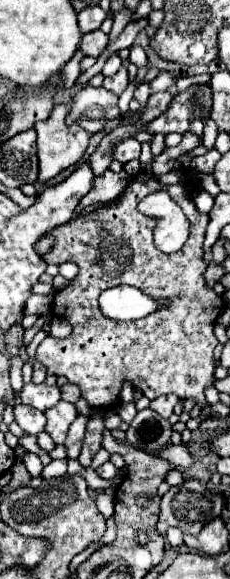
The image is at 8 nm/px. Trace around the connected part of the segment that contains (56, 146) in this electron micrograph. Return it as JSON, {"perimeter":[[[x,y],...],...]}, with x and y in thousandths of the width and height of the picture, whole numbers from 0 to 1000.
{"perimeter":[[[248,180],[204,207],[178,207],[178,211],[152,214],[152,225],[161,225],[161,273],[170,273],[170,304],[161,304],[152,321],[204,318],[265,294],[335,283],[352,276],[378,249],[387,249],[387,231],[370,225],[352,225],[335,214],[317,214],[317,218],[283,214],[283,200],[300,197],[300,190],[309,190],[309,180]]]}

